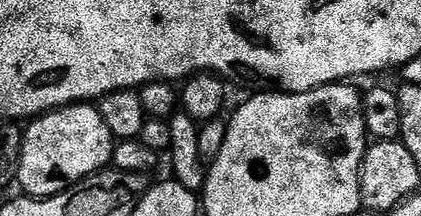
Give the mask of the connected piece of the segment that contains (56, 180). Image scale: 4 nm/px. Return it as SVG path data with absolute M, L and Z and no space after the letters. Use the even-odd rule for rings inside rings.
M92 104L62 106L27 123L20 149L18 186L30 198L49 198L69 190L75 182L105 169L112 161L114 139L106 120ZM28 126L28 130L27 130Z

